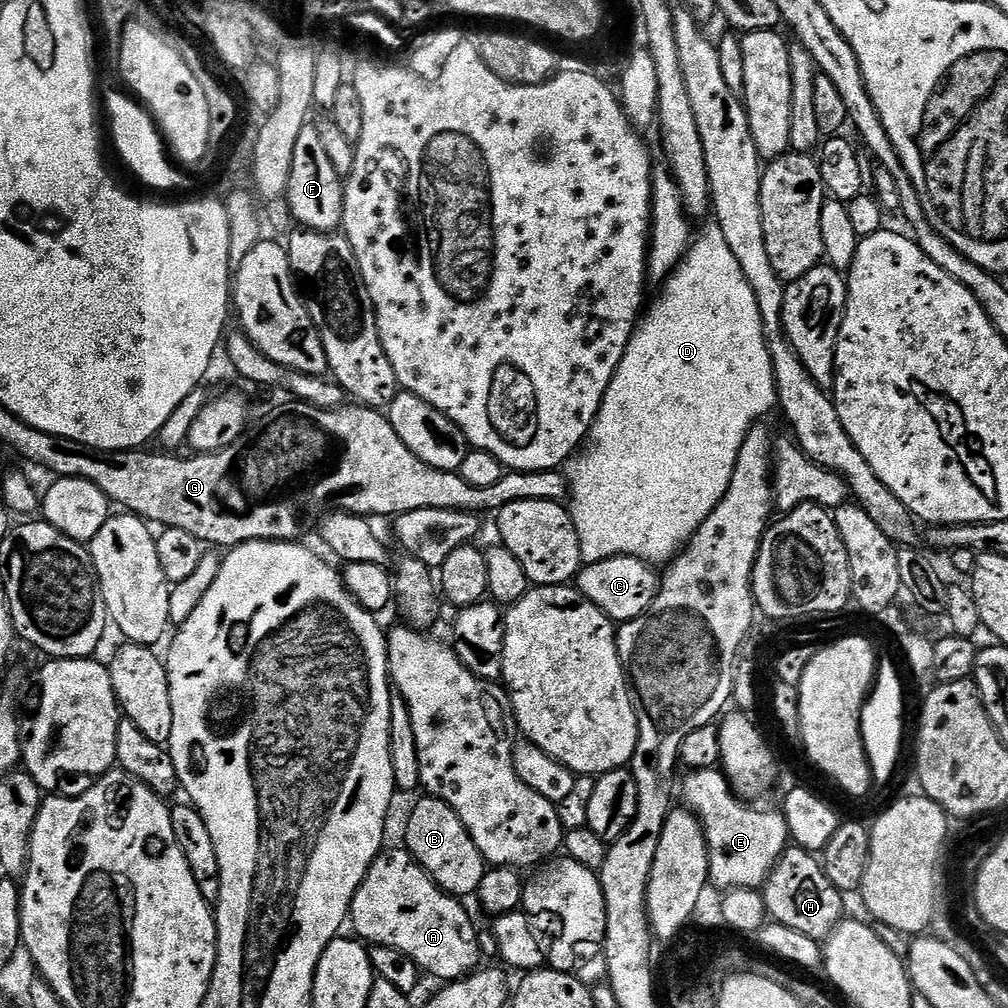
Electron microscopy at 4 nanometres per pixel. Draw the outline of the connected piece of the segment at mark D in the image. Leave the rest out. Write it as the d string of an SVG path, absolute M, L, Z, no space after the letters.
M708 222L704 228L704 237L699 240L700 237L691 245L680 265L672 271L672 275L663 281L661 288L664 289L661 290L660 297L653 302L649 312L647 309L643 313L642 319L637 323L636 330L622 354L622 362L618 362L618 370L602 398L602 406L588 434L586 447L566 465L566 479L570 501L572 500L572 504L570 503L572 521L578 530L578 538L582 542L585 557L633 556L653 566L667 565L692 539L692 535L700 529L702 522L710 518L714 506L718 506L718 502L726 494L730 478L734 474L734 466L738 462L738 450L742 450L746 434L771 408L773 411L777 407L774 366L770 362L770 350L766 350L766 338L762 334L762 314L758 314L754 290L750 290L750 282L746 282L746 274L742 274L738 258L734 258L730 245L726 243L726 234L722 234L722 226Z

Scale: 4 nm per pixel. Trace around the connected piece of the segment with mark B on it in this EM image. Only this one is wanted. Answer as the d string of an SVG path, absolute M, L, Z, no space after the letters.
M425 795L423 799L413 806L412 813L408 816L408 825L404 828L403 843L407 852L449 896L475 897L486 873L483 854L478 850L478 846L474 846L474 838L470 838L466 826L462 826L462 818L458 818L450 805L430 795Z

